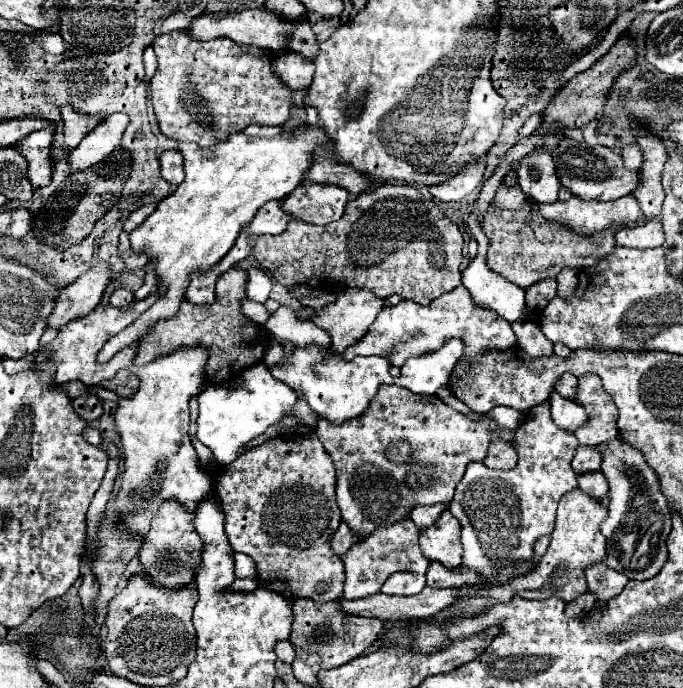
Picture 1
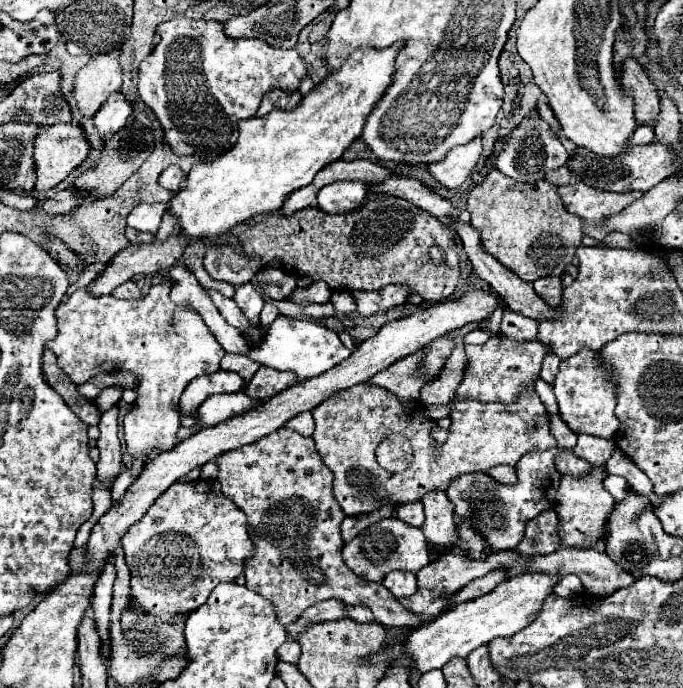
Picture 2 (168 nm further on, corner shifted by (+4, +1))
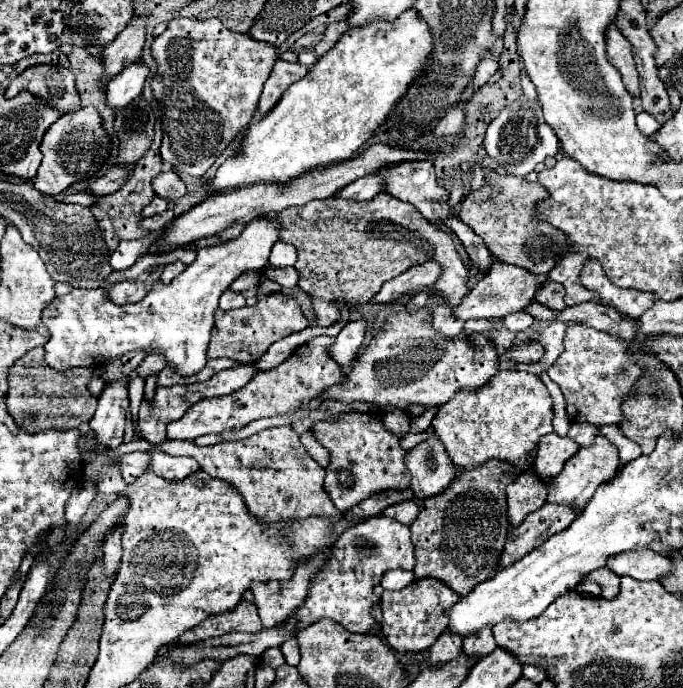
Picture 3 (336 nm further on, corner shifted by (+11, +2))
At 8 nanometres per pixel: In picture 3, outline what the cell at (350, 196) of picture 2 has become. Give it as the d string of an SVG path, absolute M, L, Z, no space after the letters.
M369 174L345 186L337 196L351 202L365 202L373 200L373 196L377 196L379 192L385 192L385 178L381 178L379 174Z

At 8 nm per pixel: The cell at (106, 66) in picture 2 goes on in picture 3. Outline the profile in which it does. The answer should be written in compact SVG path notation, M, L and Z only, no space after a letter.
M135 16L127 28L105 46L101 62L103 62L103 84L109 82L115 74L119 74L131 62L141 58L141 50L145 46L145 16Z

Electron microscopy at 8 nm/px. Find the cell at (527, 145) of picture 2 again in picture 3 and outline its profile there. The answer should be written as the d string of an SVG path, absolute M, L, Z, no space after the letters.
M517 98L499 112L499 116L487 128L483 146L487 154L493 160L497 160L507 170L507 174L513 176L531 174L539 162L559 152L559 140L555 132L545 124L541 104L537 100L527 100L527 98Z

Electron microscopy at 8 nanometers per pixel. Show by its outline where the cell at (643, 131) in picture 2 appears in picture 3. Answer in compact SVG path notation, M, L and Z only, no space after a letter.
M639 112L639 114L637 114L637 126L639 126L639 130L641 130L645 136L653 136L653 134L661 128L661 124L655 120L655 116L651 116L651 114L647 114L647 112Z

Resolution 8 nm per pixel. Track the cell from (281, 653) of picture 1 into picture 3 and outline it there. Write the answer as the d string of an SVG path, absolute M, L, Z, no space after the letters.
M293 638L293 640L287 640L283 646L281 646L281 650L283 650L283 654L285 654L285 660L289 662L289 664L293 664L293 666L297 666L299 664L299 654L301 654L301 650L299 650L299 644L297 644L297 640Z

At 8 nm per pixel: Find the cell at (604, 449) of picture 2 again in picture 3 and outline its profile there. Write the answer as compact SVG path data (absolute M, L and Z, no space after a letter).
M573 422L569 428L569 438L573 438L579 446L589 446L593 444L595 436L599 434L599 428L593 424L581 424L581 422Z

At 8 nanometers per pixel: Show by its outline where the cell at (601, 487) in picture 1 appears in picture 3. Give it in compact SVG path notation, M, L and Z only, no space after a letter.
M555 432L545 434L541 438L541 444L537 446L539 446L539 452L535 460L535 472L541 478L555 478L561 472L563 464L579 450L577 442L569 440L569 436L561 438Z

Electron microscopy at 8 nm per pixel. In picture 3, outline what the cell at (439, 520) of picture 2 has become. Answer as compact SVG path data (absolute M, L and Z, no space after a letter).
M431 434L427 440L407 450L405 466L411 472L411 488L415 490L417 500L425 500L443 492L453 480L455 468L437 434Z

